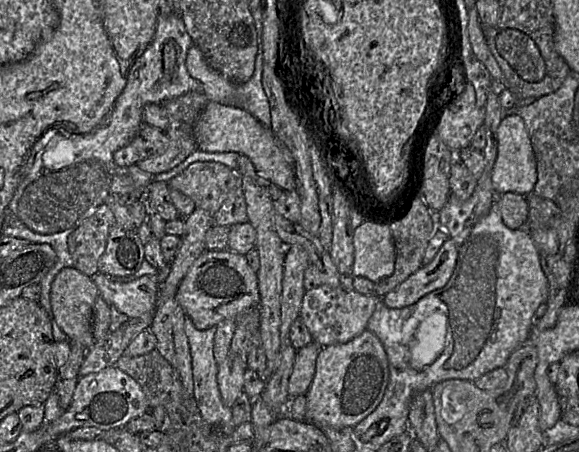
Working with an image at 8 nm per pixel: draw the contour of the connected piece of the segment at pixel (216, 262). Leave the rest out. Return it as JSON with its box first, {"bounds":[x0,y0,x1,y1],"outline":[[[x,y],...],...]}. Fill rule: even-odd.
{"bounds":[176,249,258,330],"outline":[[[206,249],[192,264],[178,286],[176,300],[199,330],[217,326],[225,319],[237,318],[258,305],[257,271],[248,264],[245,255],[231,250]]]}

